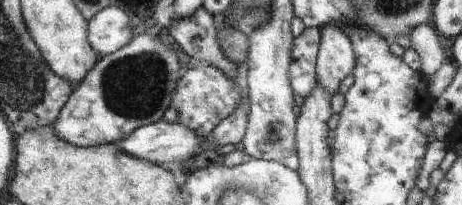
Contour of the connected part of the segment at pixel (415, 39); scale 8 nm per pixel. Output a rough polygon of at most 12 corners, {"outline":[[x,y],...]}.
{"outline":[[430,25],[409,33],[420,72],[432,76],[445,62],[441,37]]}

